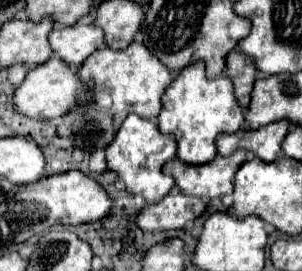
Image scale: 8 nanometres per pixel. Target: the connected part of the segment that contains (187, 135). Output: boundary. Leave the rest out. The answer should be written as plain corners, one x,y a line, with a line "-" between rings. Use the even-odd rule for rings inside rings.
202,60
184,68
162,96
162,110
158,114
158,128
164,134
174,134
178,142
178,156
190,164
206,164
216,156
216,136
222,132
236,132
244,126
244,112
234,98
232,78
228,74
208,80

